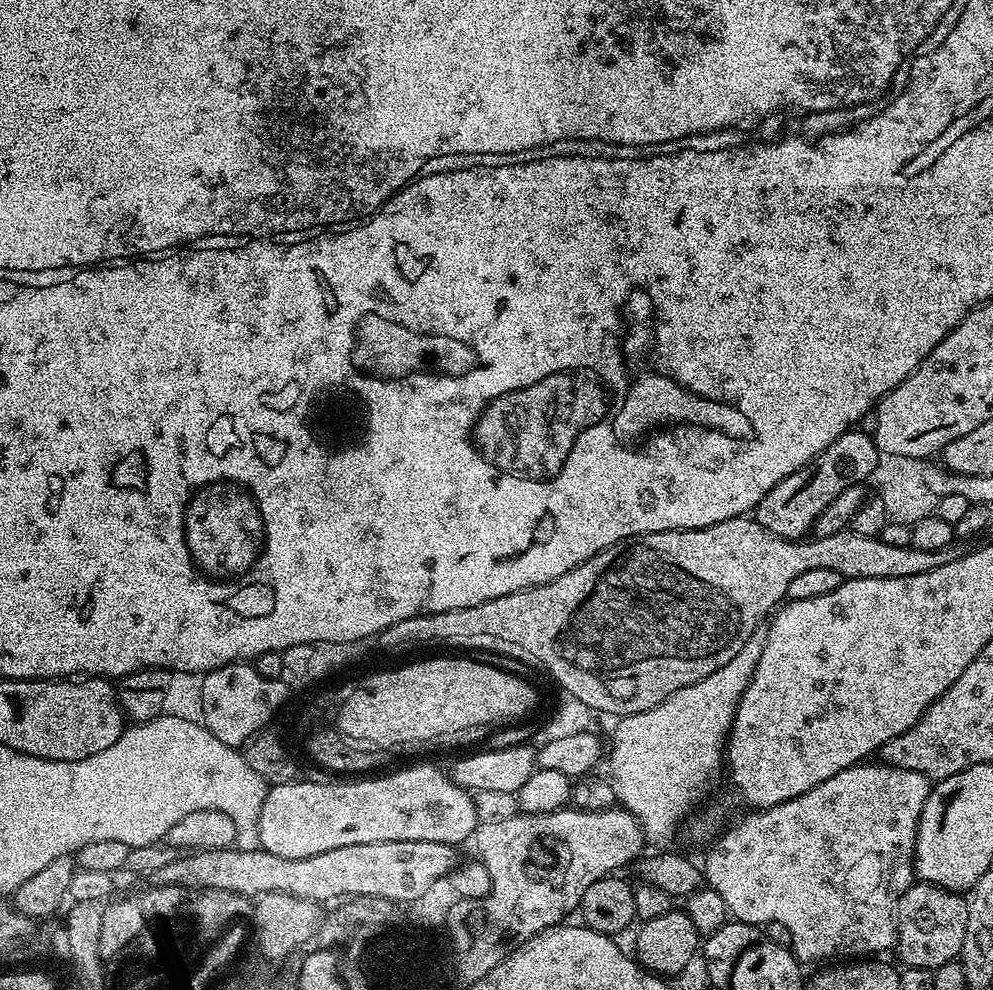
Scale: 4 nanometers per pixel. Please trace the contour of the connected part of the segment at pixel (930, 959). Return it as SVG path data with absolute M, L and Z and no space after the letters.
M913 882L896 903L898 931L894 952L900 955L904 968L927 968L935 970L946 962L957 959L966 939L968 902L961 893L951 892L933 884Z

